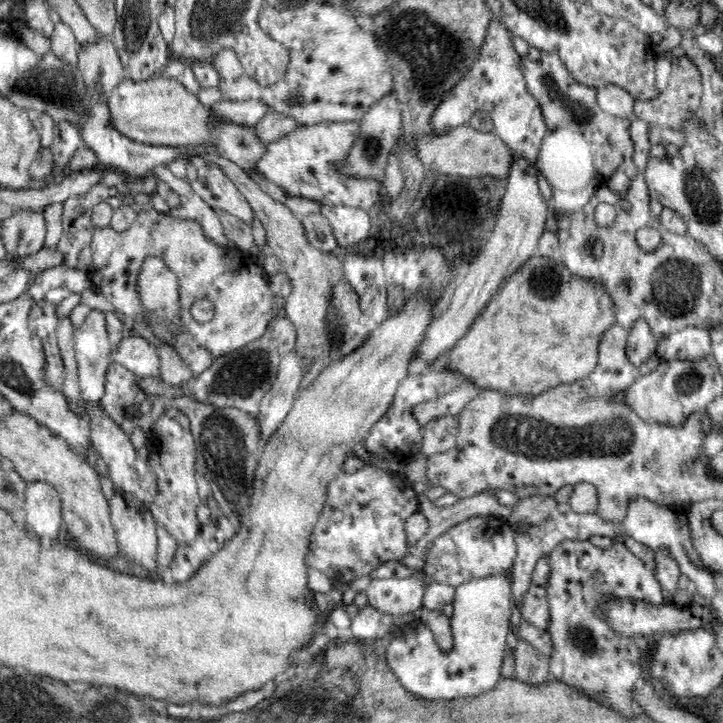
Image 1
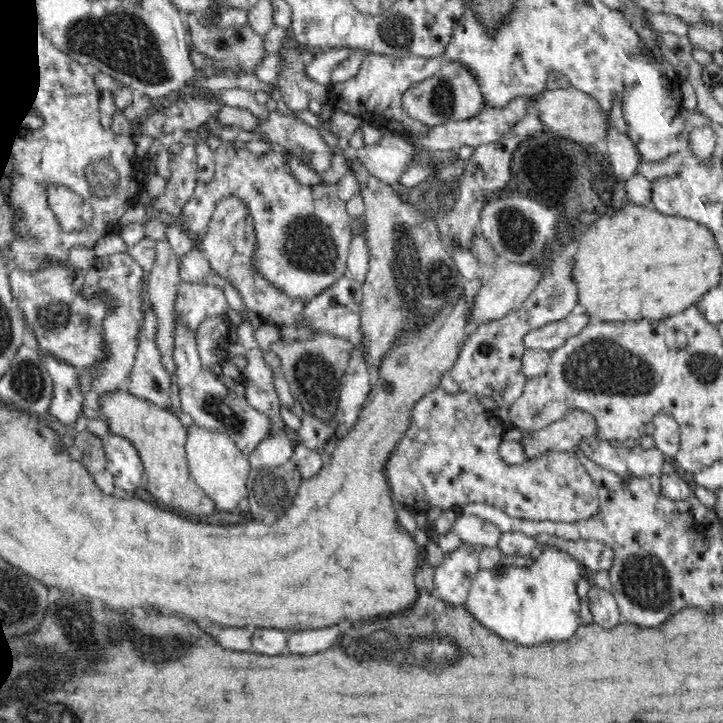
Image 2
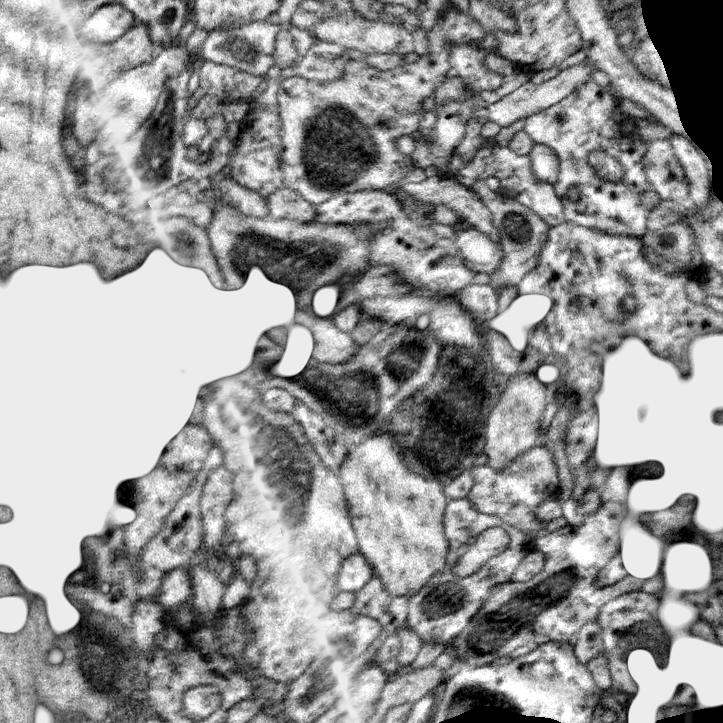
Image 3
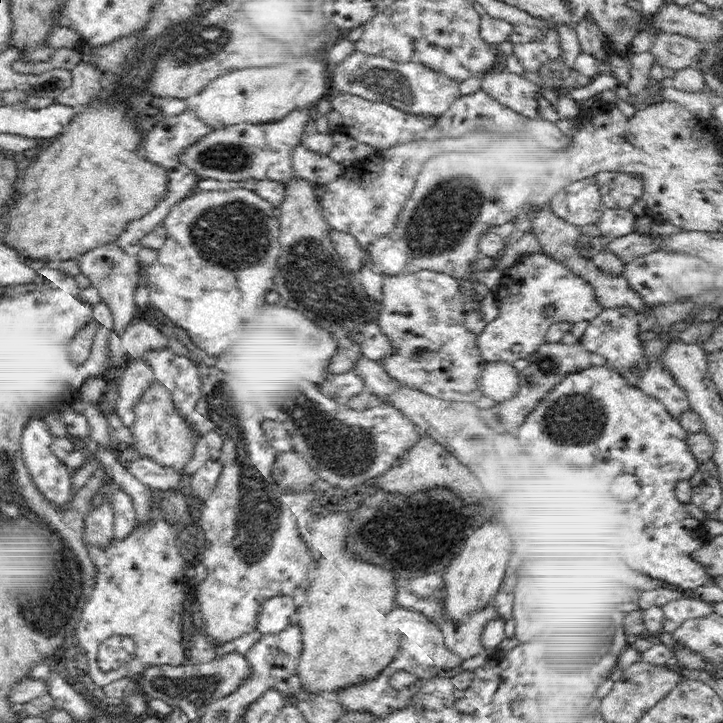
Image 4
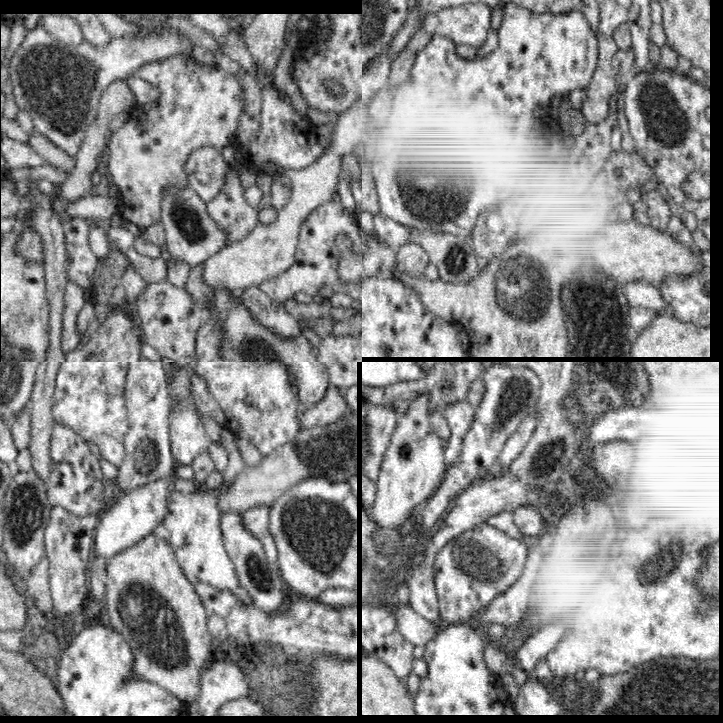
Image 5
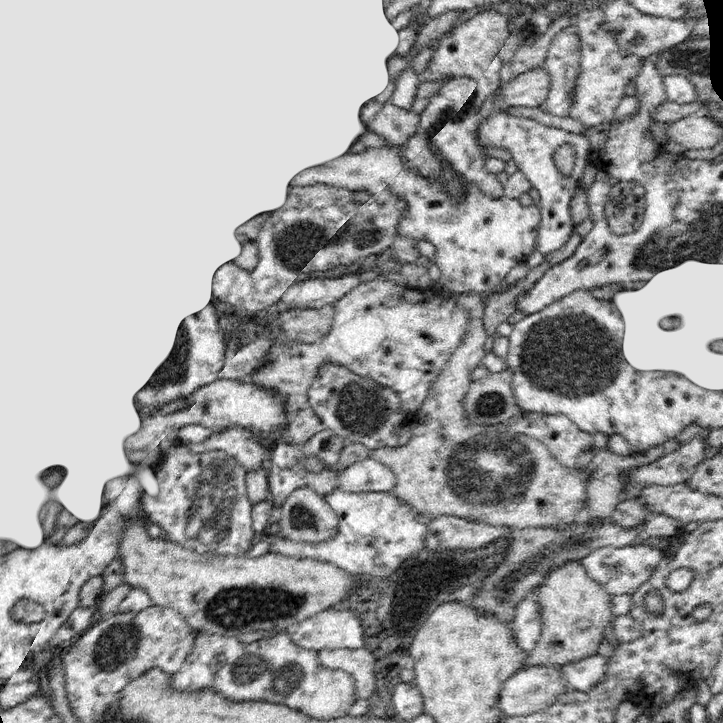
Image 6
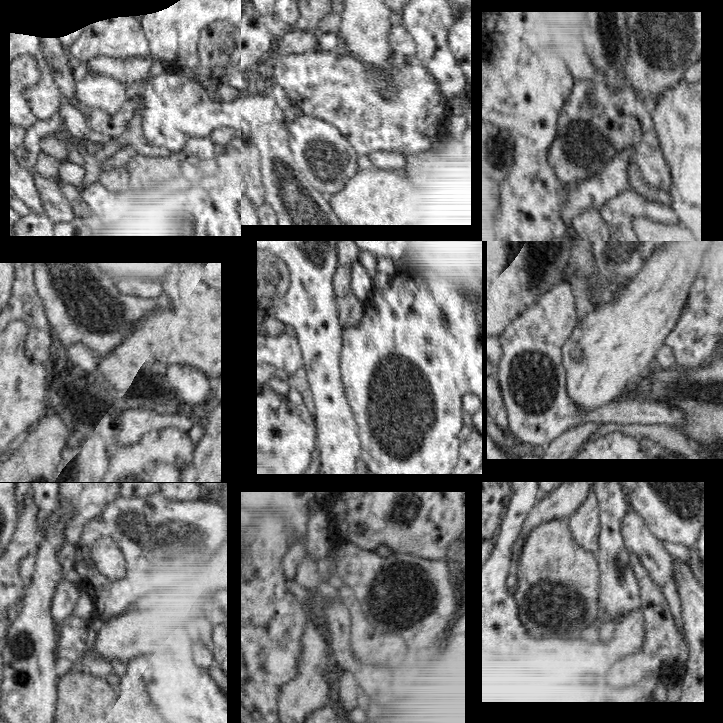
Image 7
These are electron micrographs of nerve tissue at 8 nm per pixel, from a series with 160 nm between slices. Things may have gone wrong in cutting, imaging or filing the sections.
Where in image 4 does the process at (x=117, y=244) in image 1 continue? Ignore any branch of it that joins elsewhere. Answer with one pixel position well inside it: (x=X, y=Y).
(x=687, y=176)

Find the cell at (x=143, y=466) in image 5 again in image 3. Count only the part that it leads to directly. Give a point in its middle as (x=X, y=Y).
(x=251, y=48)

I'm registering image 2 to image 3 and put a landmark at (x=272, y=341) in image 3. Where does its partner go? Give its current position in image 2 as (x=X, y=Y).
(x=477, y=352)

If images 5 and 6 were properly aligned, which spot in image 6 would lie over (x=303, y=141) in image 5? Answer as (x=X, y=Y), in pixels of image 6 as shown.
(x=571, y=197)

